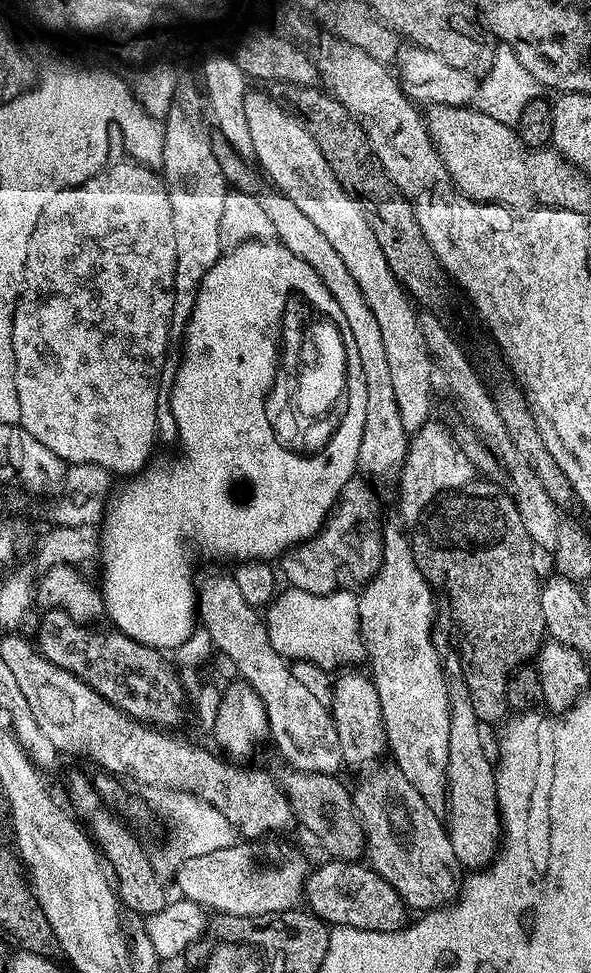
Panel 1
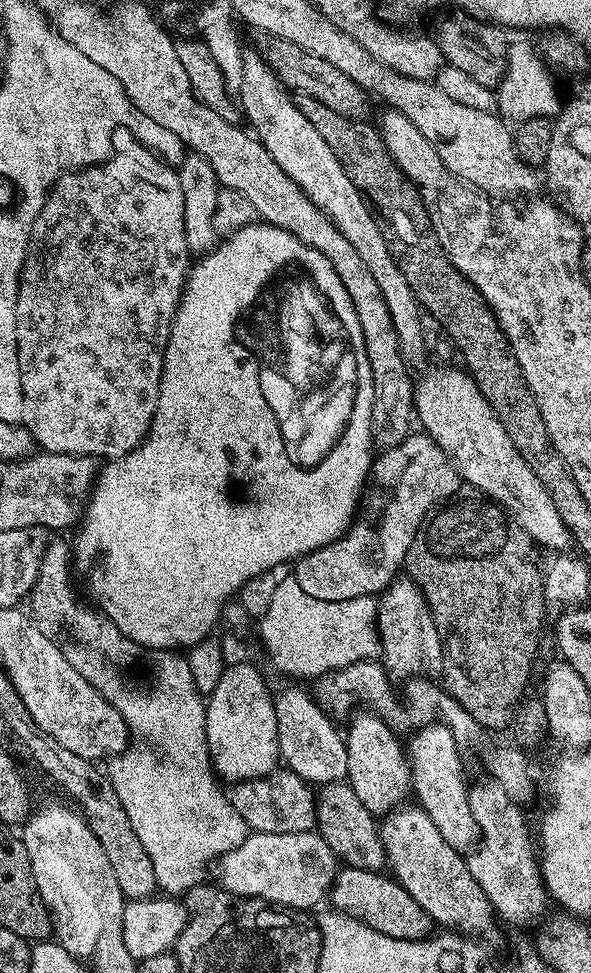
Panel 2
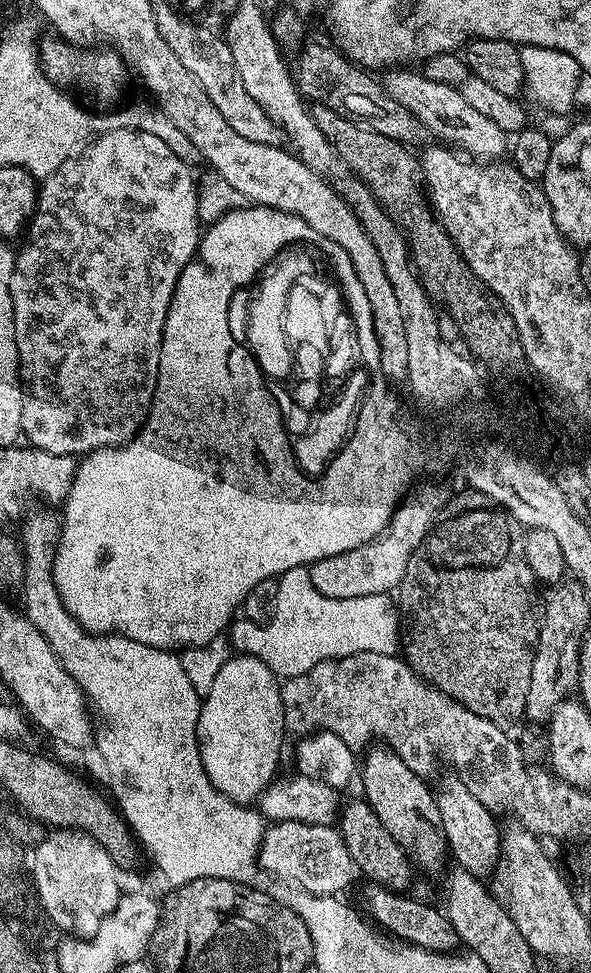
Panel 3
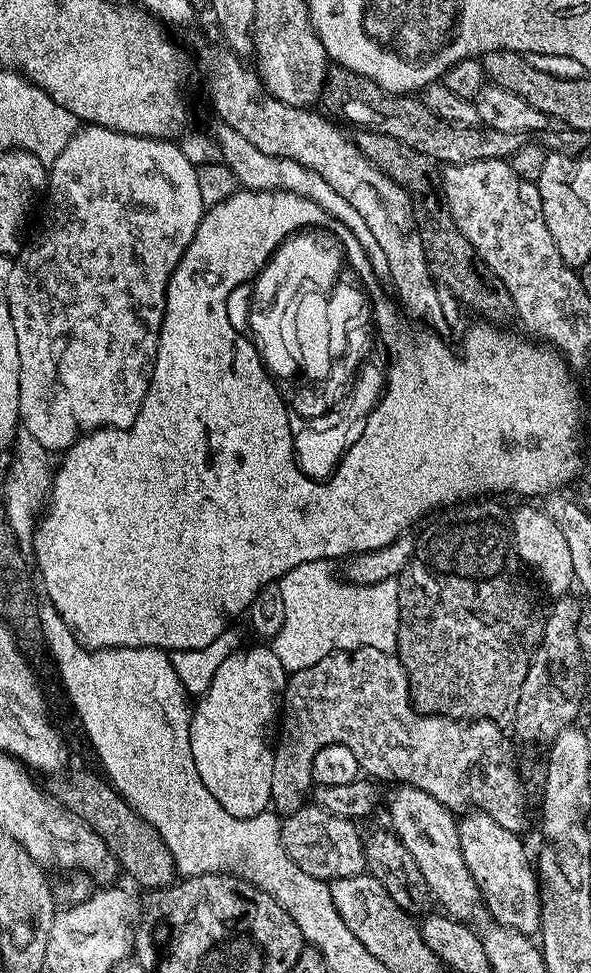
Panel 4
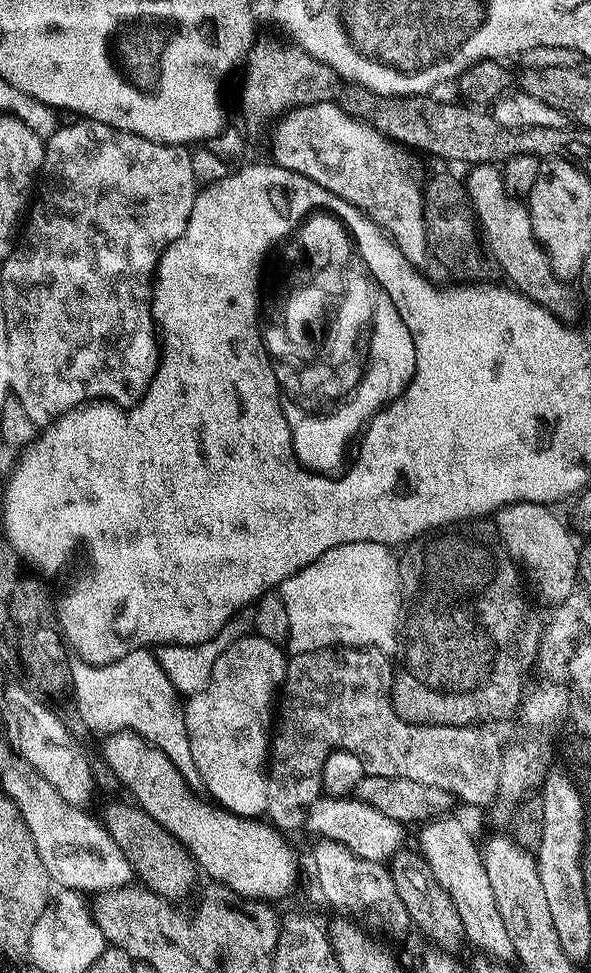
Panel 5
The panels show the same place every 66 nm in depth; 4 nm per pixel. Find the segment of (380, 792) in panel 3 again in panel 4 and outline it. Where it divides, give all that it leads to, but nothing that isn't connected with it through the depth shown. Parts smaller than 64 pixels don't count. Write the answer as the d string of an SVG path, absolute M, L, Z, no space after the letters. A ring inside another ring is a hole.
M401 783L396 787L386 796L388 816L392 819L391 831L396 833L402 846L410 850L414 862L418 862L418 870L422 870L422 878L426 878L431 899L435 903L437 900L452 919L471 921L471 916L482 908L482 897L466 866L466 858L462 858L460 829L453 809L409 784Z

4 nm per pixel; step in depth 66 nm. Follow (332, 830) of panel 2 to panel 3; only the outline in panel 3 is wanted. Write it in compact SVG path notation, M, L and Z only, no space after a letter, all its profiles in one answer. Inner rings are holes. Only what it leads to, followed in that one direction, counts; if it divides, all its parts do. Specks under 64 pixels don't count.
M357 798L349 804L347 801L340 809L338 829L361 877L365 876L373 885L383 885L389 892L404 894L411 889L408 887L412 884L413 865L410 863L409 853L392 837L390 830L386 830L386 826L378 822L367 800Z

